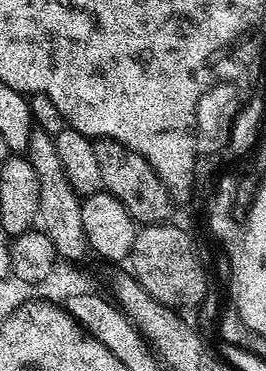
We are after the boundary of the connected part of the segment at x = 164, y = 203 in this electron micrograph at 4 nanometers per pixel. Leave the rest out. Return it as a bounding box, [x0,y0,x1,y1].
[95,139,175,225]

